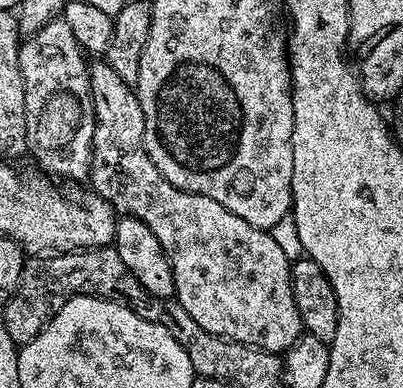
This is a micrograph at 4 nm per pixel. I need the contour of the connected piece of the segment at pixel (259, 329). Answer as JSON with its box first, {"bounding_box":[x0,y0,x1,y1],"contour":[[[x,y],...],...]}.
{"bounding_box":[88,62,304,352],"contour":[[[93,62],[88,73],[96,118],[90,174],[90,182],[96,190],[93,192],[121,216],[129,215],[138,217],[138,221],[146,221],[146,226],[154,232],[154,237],[158,237],[158,245],[162,245],[174,269],[176,302],[186,309],[186,313],[190,313],[190,317],[194,317],[194,321],[198,321],[198,325],[202,325],[202,329],[206,329],[206,333],[233,339],[235,343],[261,347],[264,351],[287,352],[300,340],[304,326],[298,305],[294,305],[292,263],[283,245],[275,239],[275,234],[242,221],[242,217],[230,213],[218,205],[218,201],[210,201],[210,197],[195,195],[170,185],[170,181],[158,173],[154,161],[150,161],[148,151],[144,148],[142,105],[135,90],[118,77],[108,62]]]}

